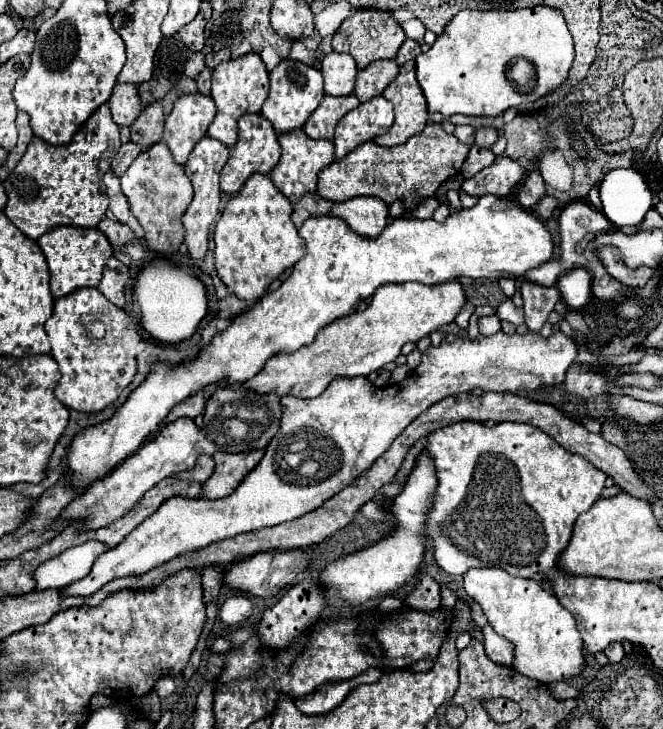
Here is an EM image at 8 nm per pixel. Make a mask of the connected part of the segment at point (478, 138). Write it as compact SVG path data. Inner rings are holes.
M481 127L481 129L475 131L475 145L477 147L489 149L497 139L499 139L499 133L495 129L491 129L491 127Z

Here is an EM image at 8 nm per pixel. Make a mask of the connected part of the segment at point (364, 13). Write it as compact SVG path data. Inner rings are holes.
M359 9L351 17L347 17L341 27L333 35L333 51L337 53L349 53L355 61L357 67L363 69L371 61L377 59L395 59L401 43L405 41L405 31L401 25L393 19L389 11L379 11L379 9Z

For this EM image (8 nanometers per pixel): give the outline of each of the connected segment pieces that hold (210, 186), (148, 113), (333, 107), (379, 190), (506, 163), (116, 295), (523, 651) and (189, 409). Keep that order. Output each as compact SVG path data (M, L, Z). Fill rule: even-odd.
M203 137L195 149L189 155L189 161L185 163L185 173L193 183L195 195L191 205L187 207L185 215L183 215L183 227L185 227L185 245L189 249L189 255L193 259L203 259L207 253L207 243L209 243L209 227L215 223L215 217L219 213L219 201L221 201L221 189L219 189L219 173L223 169L223 165L229 159L229 149L211 139L211 137Z
M155 101L147 109L143 109L137 121L131 125L131 141L141 145L143 149L149 149L151 145L161 141L163 123L165 123L163 107L159 101Z
M325 95L321 105L315 109L315 113L305 123L305 133L311 139L333 139L333 131L343 115L347 115L351 109L359 105L359 99L355 95L347 97L329 97Z
M431 123L403 145L379 147L373 141L359 145L347 157L333 161L319 173L317 193L333 203L343 203L359 195L383 199L387 205L393 201L403 201L405 209L411 213L423 199L433 197L443 181L461 171L467 153L469 147L465 143L459 143L455 135L445 133L439 123Z
M503 155L497 157L493 165L481 169L477 175L463 181L463 191L473 197L483 197L489 193L509 197L515 191L515 187L525 179L525 175L525 167Z
M109 257L103 269L103 279L99 283L99 291L117 307L125 305L125 289L129 285L131 271L127 265L123 265L119 259Z
M471 569L463 575L465 591L475 599L487 615L493 629L513 643L513 667L541 683L555 683L581 677L585 653L583 639L575 627L575 617L563 609L557 597L533 579L507 575L503 569Z
M193 395L191 399L183 401L183 403L177 403L173 409L171 409L171 415L167 415L167 423L175 421L175 419L181 419L181 417L197 417L201 415L205 409L205 399L203 395Z

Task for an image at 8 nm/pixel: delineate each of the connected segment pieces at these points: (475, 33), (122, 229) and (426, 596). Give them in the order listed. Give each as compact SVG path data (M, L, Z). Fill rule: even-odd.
M537 5L517 11L469 11L469 9L459 11L447 23L445 31L437 37L433 47L417 57L415 69L417 69L417 81L427 99L429 113L441 113L445 119L449 119L455 113L497 117L509 107L537 101L557 91L565 83L571 63L573 63L573 39L569 35L563 13L547 5ZM517 59L527 59L535 69L535 81L533 81L535 87L531 93L519 87L511 75L511 65Z
M107 217L99 223L99 229L107 235L109 243L113 245L113 249L121 249L123 245L127 245L127 243L131 243L135 239L135 233L131 231L129 225L113 221L113 219L107 219Z
M417 573L419 583L409 591L405 603L411 607L417 607L421 611L435 611L441 605L441 595L439 595L439 583L429 577L427 573Z

